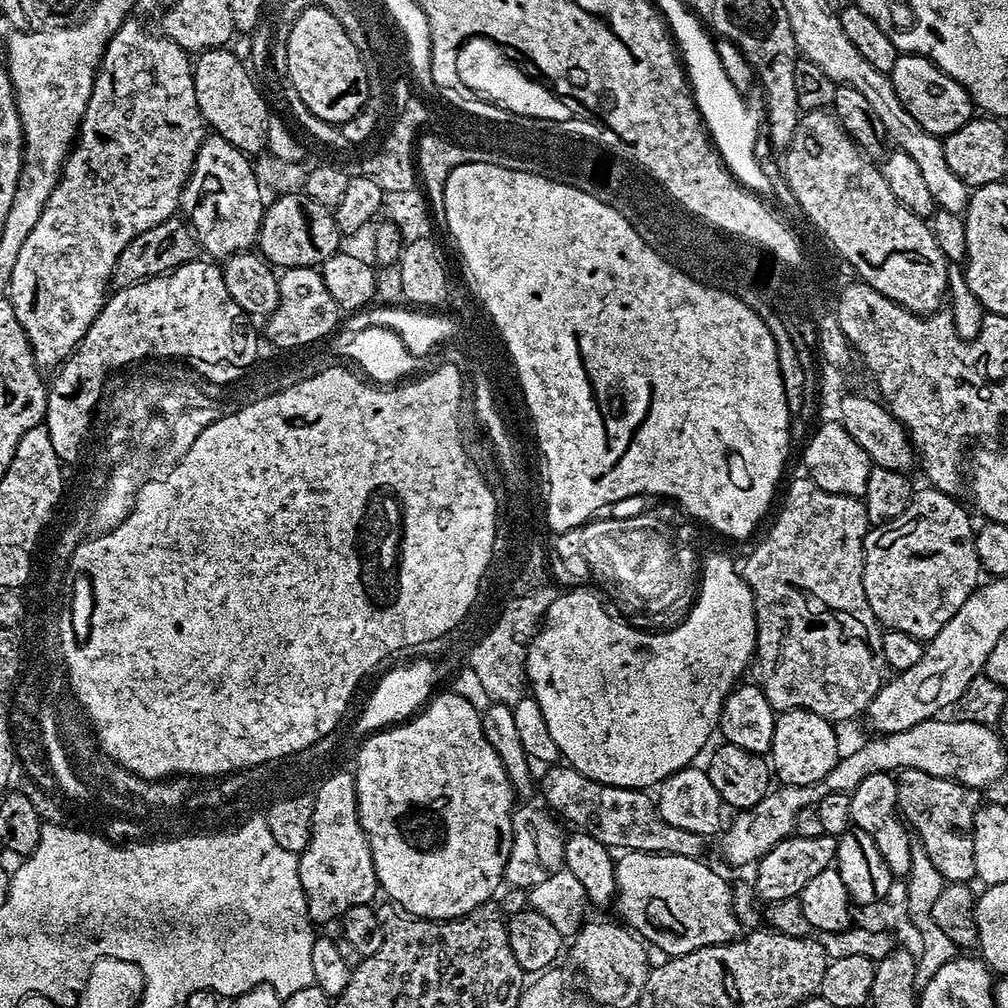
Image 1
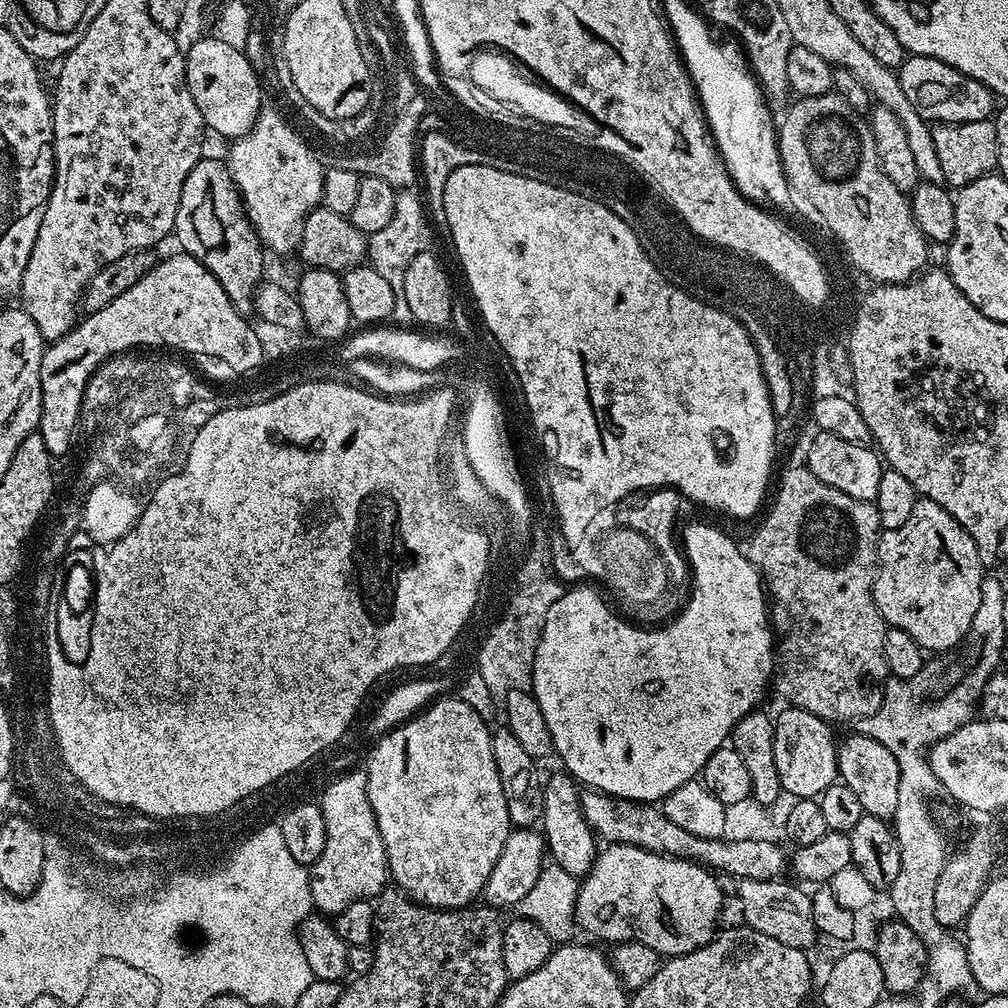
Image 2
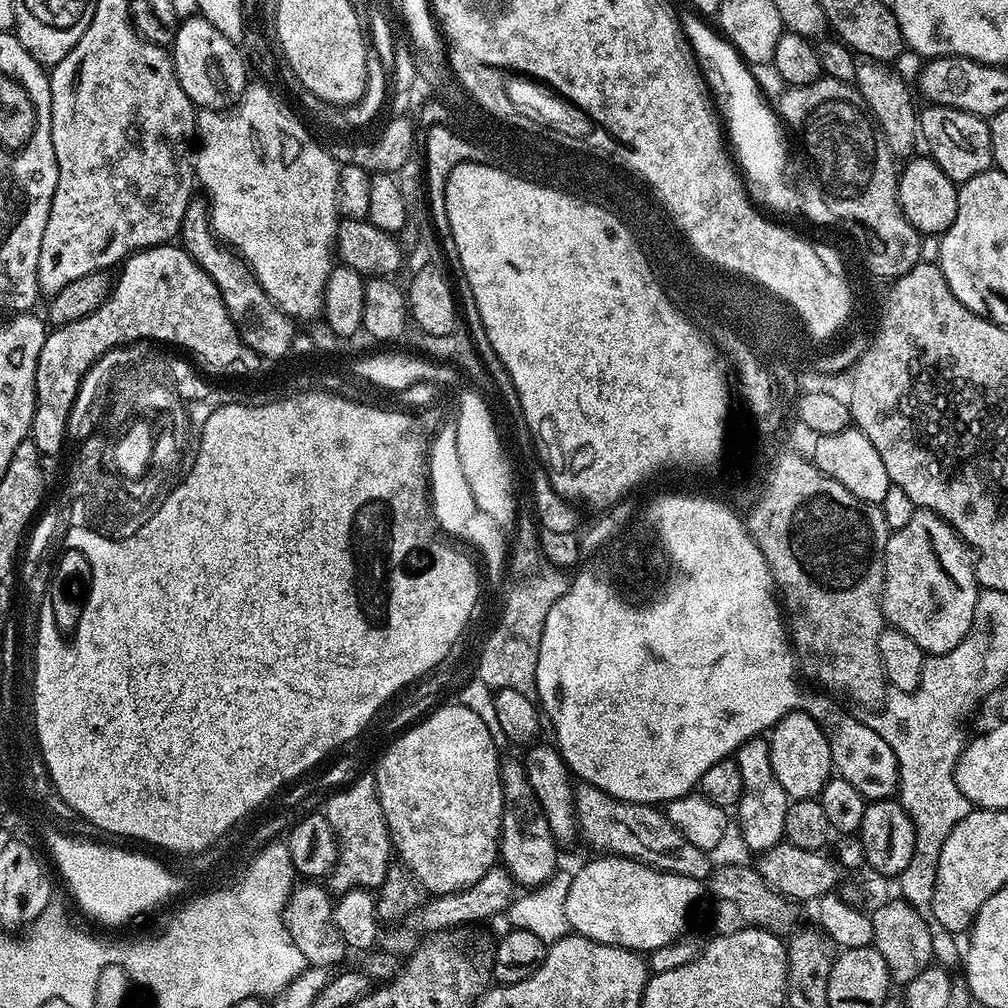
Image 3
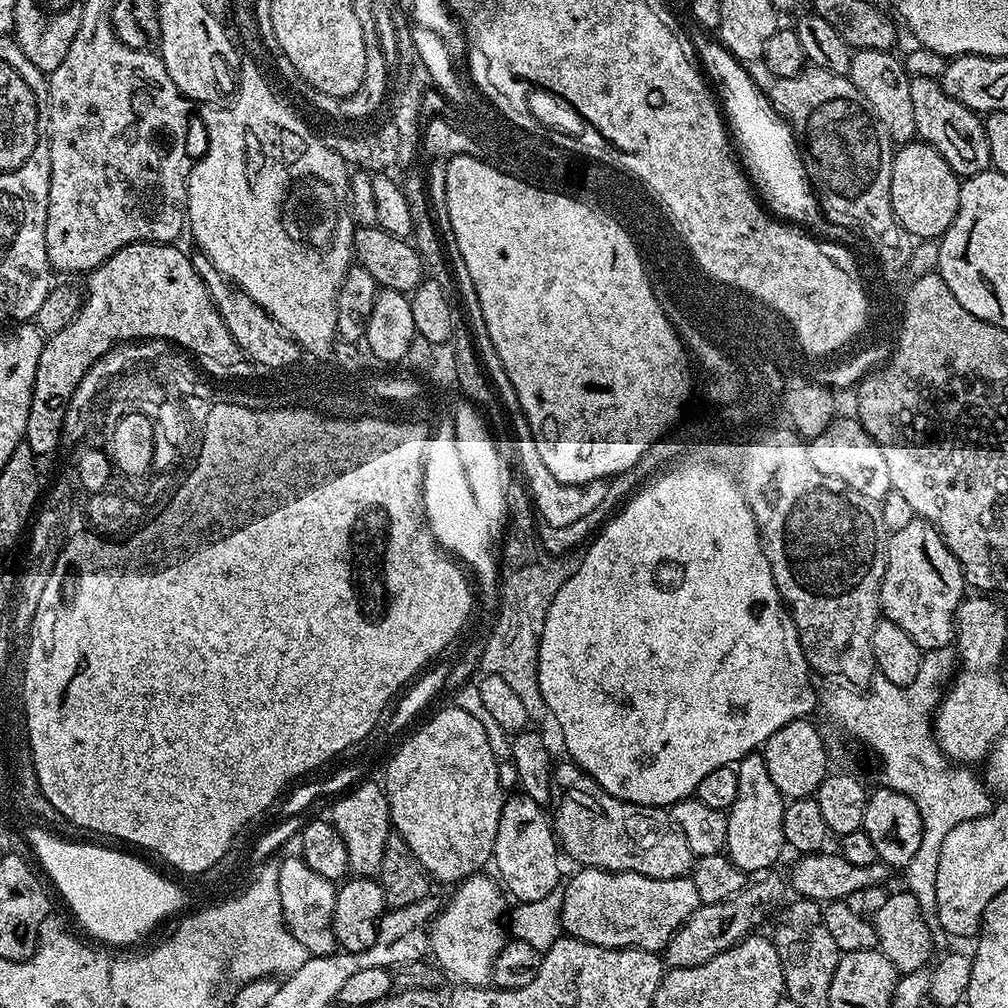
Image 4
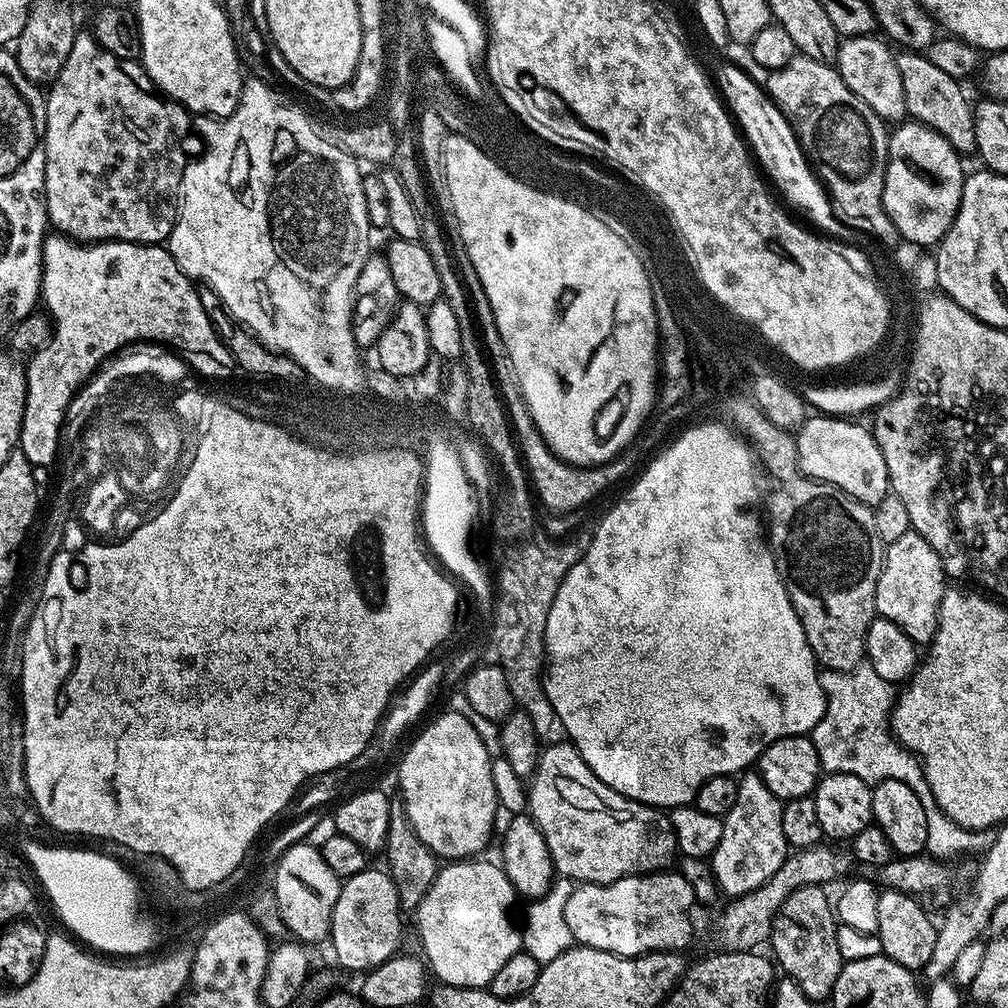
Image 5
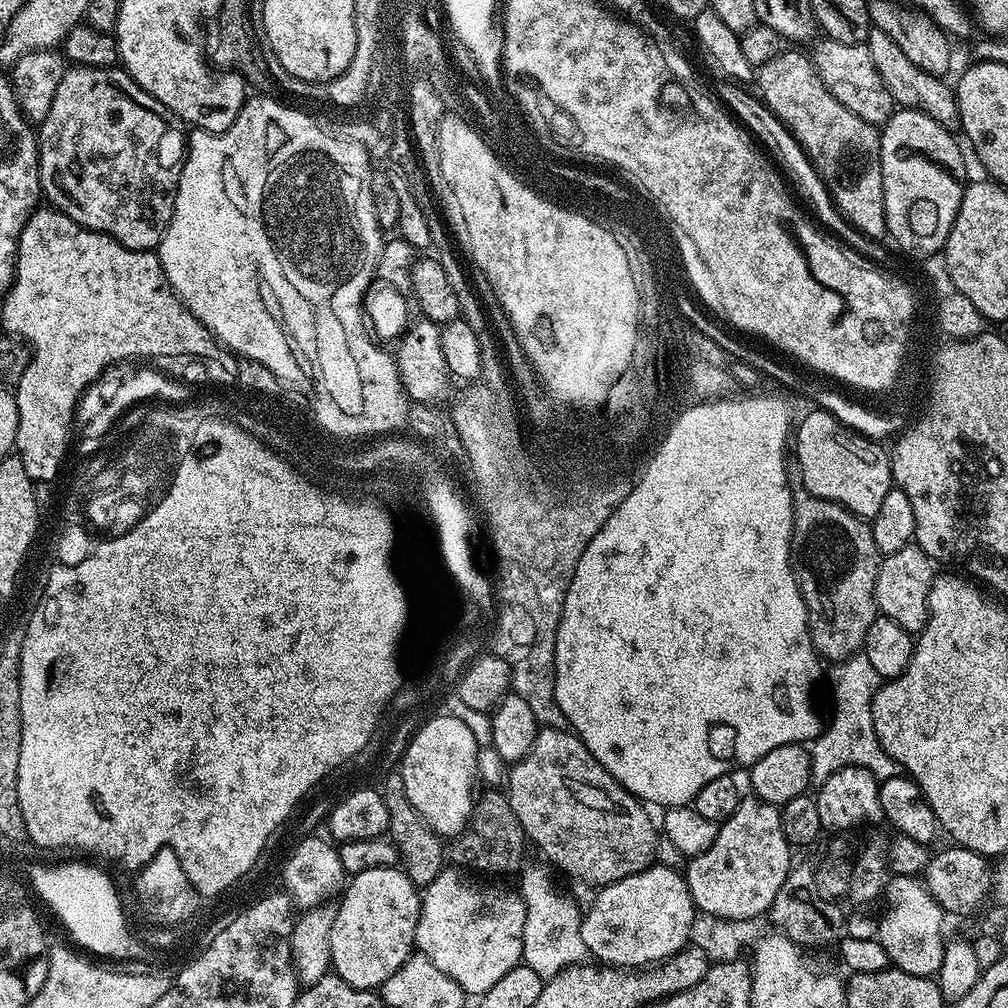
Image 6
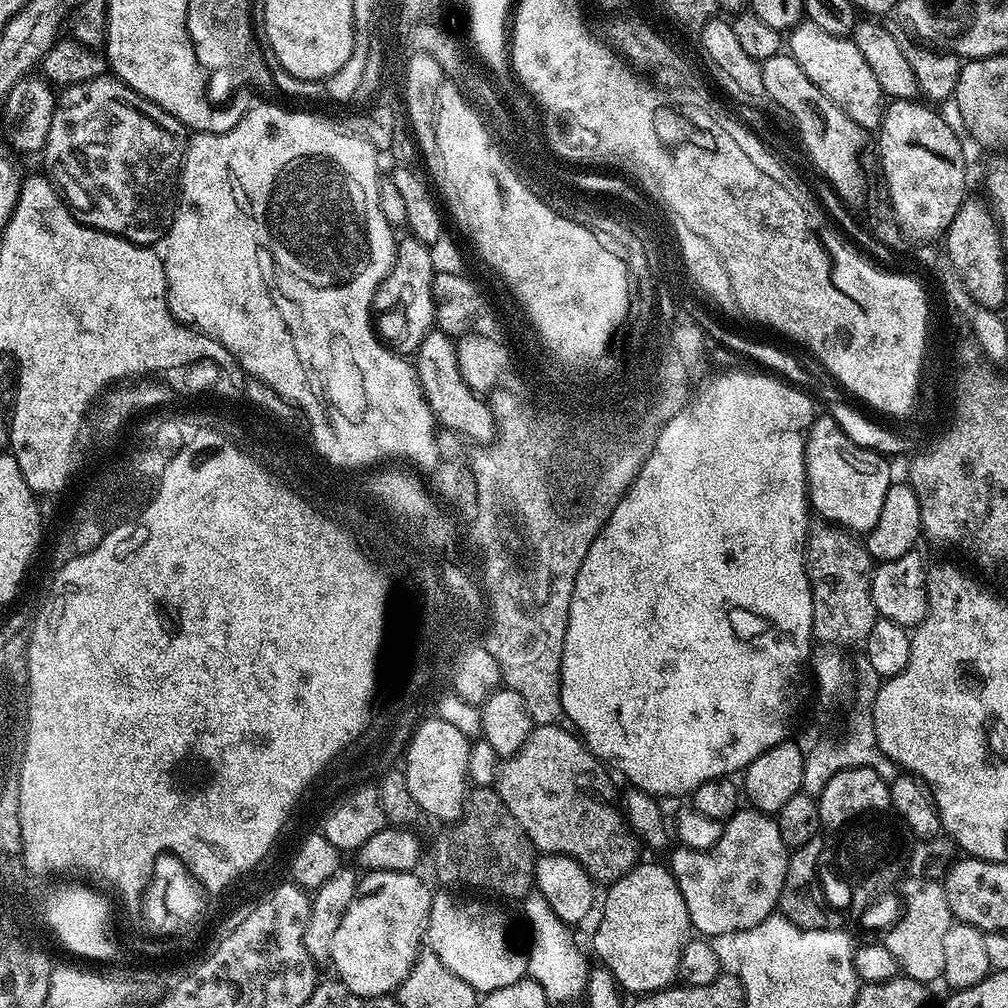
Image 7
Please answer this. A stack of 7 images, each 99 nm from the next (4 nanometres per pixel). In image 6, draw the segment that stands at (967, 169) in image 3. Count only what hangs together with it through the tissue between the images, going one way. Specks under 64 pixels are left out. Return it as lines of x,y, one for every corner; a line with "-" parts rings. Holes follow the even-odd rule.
872,28
866,43
870,56
874,58
874,64
878,66
878,74
882,74
882,82
890,90
893,101
900,108
913,108
915,112
921,112
934,118
934,122
938,122
946,129
959,129
960,115
956,93
949,81
947,84
947,79
914,66
914,62
910,62
910,58
906,58
906,54
902,54
902,49
894,43
894,38
886,38
882,30

